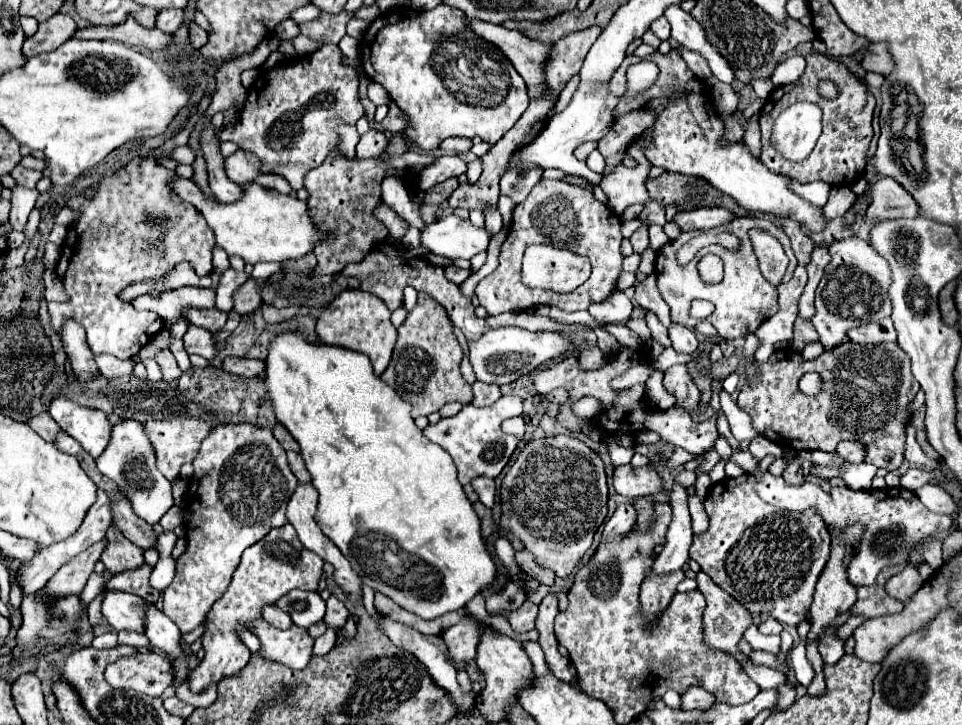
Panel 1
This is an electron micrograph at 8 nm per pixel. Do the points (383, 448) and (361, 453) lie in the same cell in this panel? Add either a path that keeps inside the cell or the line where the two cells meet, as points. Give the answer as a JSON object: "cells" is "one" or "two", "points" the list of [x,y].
{"cells":"one","points":[[372,451]]}

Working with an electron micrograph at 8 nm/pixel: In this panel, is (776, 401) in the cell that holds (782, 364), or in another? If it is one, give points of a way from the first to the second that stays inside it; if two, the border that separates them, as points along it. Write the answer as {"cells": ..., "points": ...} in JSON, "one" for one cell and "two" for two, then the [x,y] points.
{"cells":"one","points":[[779,392]]}

